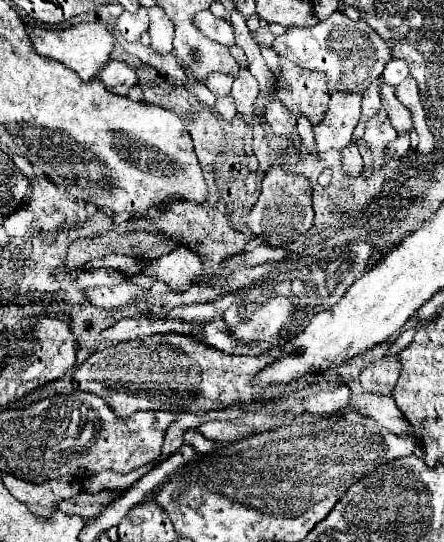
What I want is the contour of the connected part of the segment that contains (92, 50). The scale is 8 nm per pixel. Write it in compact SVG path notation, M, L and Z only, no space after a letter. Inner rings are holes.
M77 23L67 29L33 27L29 29L29 39L39 55L63 63L65 67L75 71L83 81L89 81L99 73L99 69L109 61L115 43L115 37L101 23Z

